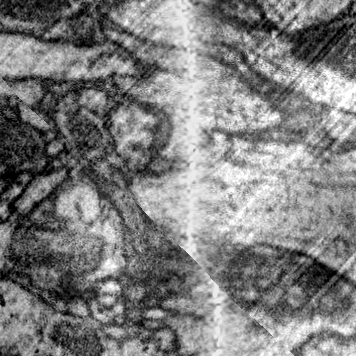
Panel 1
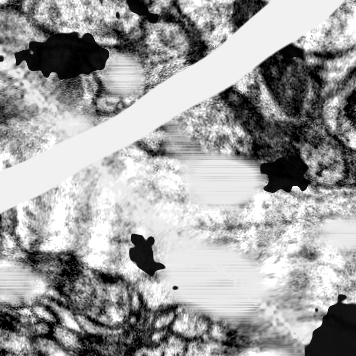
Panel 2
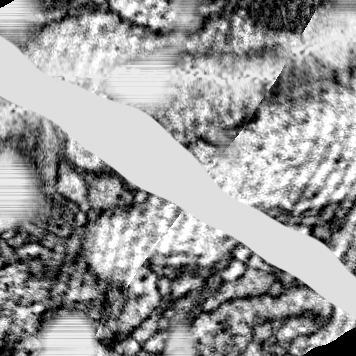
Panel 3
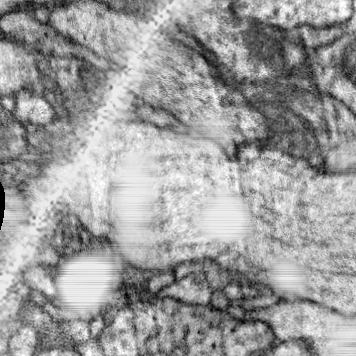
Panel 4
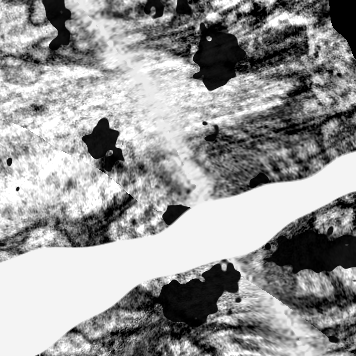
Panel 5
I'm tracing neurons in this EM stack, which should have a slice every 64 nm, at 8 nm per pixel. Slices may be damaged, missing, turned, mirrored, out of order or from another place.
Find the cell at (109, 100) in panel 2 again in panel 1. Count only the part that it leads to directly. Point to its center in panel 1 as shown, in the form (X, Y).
(97, 101)

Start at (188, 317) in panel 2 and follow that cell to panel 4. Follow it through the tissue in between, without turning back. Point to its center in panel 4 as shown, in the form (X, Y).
(193, 289)

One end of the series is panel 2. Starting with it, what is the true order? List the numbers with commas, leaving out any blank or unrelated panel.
2, 4, 5, 3, 1

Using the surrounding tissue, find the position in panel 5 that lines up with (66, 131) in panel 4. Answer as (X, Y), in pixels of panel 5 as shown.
(280, 163)

